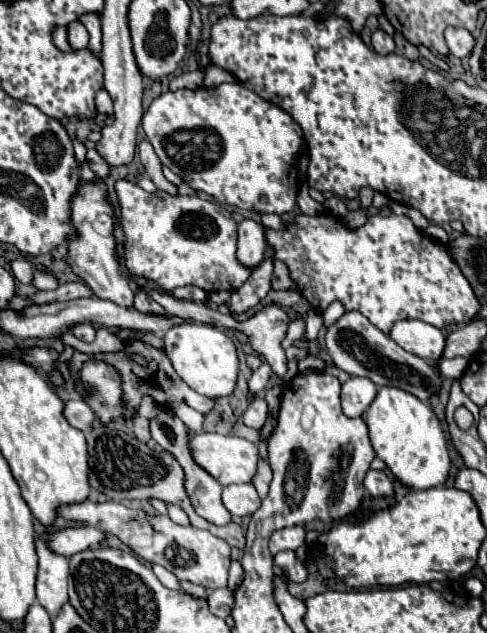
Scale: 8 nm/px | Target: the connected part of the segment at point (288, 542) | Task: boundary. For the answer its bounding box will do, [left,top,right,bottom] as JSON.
[268,526,306,556]

